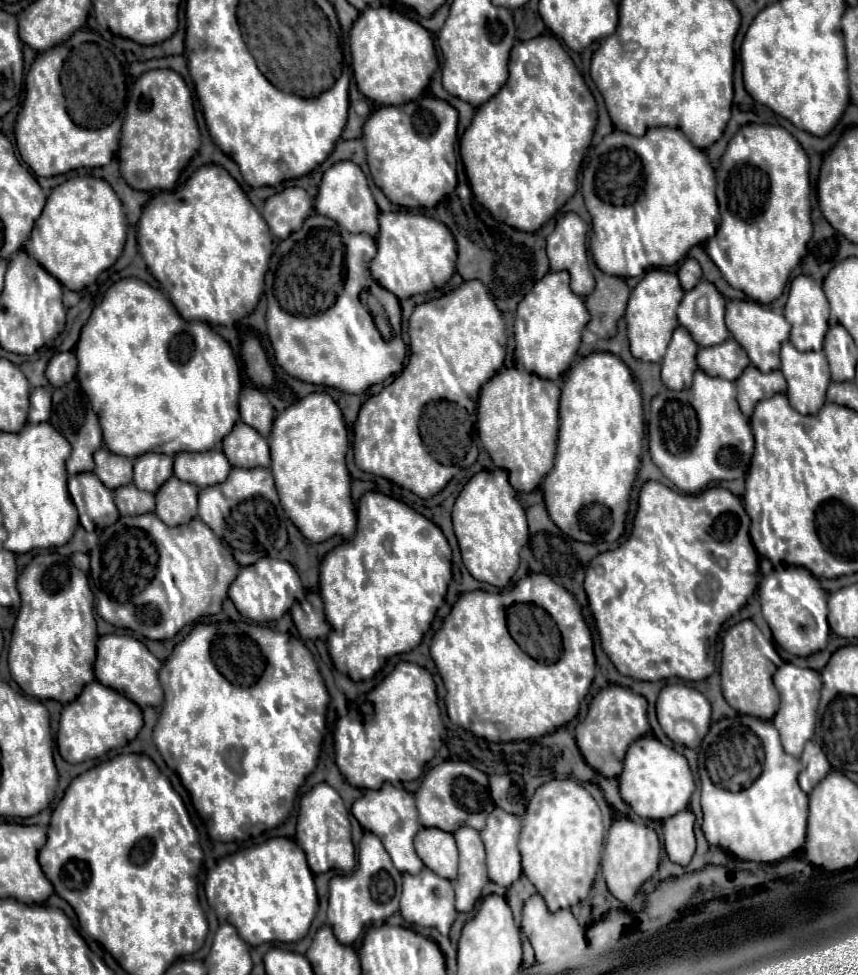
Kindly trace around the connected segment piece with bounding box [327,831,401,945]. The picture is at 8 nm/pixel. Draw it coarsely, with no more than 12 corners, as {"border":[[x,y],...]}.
{"border":[[367,831],[357,869],[329,881],[343,945],[399,911],[401,873]]}

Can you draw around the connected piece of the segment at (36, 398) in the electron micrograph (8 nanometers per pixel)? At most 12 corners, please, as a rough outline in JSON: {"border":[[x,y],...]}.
{"border":[[35,387],[29,397],[29,423],[51,413],[51,389]]}

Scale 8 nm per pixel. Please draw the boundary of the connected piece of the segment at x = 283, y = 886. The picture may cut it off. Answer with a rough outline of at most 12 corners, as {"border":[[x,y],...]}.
{"border":[[275,837],[221,859],[205,895],[249,945],[303,939],[305,853]]}

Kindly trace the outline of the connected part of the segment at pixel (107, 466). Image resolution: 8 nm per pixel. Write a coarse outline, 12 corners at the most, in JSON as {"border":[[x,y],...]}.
{"border":[[95,451],[95,475],[109,489],[133,481],[133,461]]}

